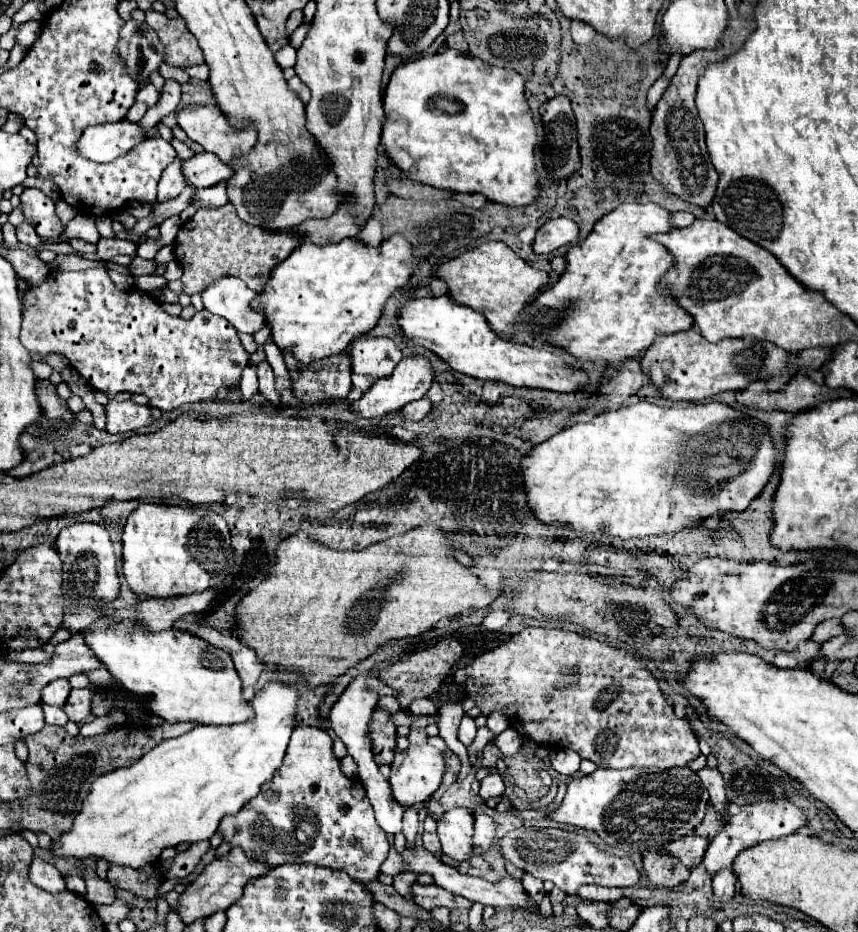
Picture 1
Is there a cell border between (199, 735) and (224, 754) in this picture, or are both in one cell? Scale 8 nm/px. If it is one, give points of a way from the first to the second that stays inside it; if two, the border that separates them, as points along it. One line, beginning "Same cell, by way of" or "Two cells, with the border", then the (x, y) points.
Same cell, by way of (207, 753)

